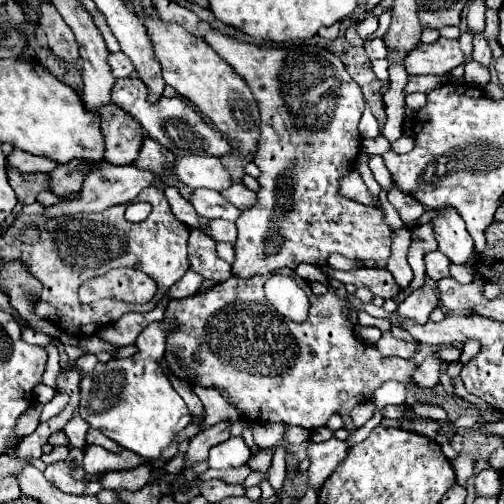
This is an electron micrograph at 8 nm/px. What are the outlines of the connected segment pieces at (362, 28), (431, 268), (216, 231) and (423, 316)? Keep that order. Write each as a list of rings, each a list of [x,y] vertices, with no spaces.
[[[367,16],[363,21],[358,22],[357,31],[363,40],[373,34],[378,28],[378,18],[375,16]]]
[[[430,251],[430,253],[426,253],[426,255],[424,255],[424,263],[426,263],[426,275],[428,275],[428,277],[430,277],[430,275],[438,275],[438,279],[440,279],[440,275],[444,275],[444,277],[450,275],[450,273],[448,273],[450,261],[448,261],[448,257],[444,257],[440,251]]]
[[[212,219],[206,227],[198,227],[204,235],[212,237],[216,243],[234,243],[236,241],[236,225],[224,219]]]
[[[420,287],[416,291],[412,291],[404,303],[398,305],[396,313],[406,319],[406,321],[414,321],[418,325],[424,325],[430,317],[430,313],[438,307],[440,301],[436,301],[436,291],[432,287]]]

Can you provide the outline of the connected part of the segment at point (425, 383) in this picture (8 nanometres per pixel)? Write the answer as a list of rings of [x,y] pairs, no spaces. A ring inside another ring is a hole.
[[[430,353],[430,355],[420,363],[420,367],[414,371],[414,383],[416,383],[418,387],[432,389],[434,385],[438,385],[438,381],[440,381],[440,371],[442,371],[444,365],[448,365],[448,363],[444,363],[442,359],[438,359],[436,353]]]

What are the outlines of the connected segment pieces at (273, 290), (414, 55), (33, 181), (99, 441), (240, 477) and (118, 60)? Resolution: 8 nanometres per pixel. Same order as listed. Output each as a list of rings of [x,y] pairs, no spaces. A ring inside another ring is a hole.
[[[273,275],[264,286],[266,299],[276,311],[292,321],[304,321],[308,315],[308,298],[296,281],[285,275]]]
[[[444,37],[430,45],[418,43],[404,59],[408,75],[446,75],[464,61],[458,41]]]
[[[8,167],[8,179],[12,189],[16,191],[18,203],[28,205],[36,201],[36,195],[48,187],[46,173],[20,173],[14,167]]]
[[[88,429],[86,435],[86,443],[88,445],[100,445],[100,447],[104,447],[104,449],[108,449],[108,451],[122,451],[112,439],[106,439],[100,431],[96,431],[96,429]]]
[[[248,465],[226,470],[209,468],[205,473],[197,478],[197,481],[220,479],[228,484],[243,484],[250,473],[251,470]]]
[[[122,51],[110,53],[110,55],[108,55],[108,65],[110,65],[114,77],[128,77],[130,73],[134,73],[132,63],[128,61],[128,57],[126,57]]]

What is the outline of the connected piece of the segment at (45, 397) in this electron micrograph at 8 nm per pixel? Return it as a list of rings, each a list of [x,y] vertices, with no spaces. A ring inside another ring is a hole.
[[[36,385],[33,389],[33,394],[38,403],[42,405],[51,401],[55,395],[56,391],[46,385]]]

